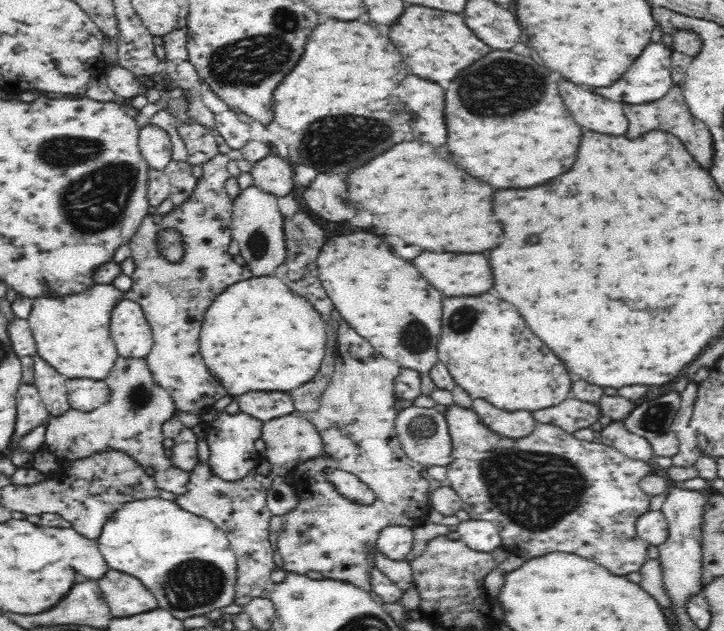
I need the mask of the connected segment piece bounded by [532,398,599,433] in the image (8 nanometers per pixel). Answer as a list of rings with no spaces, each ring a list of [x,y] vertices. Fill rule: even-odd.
[[[574,398],[564,400],[564,404],[558,404],[556,408],[546,408],[544,412],[532,412],[536,422],[554,424],[569,433],[573,433],[578,428],[590,426],[592,422],[598,420],[598,414],[599,410],[596,410],[596,405],[578,402]]]

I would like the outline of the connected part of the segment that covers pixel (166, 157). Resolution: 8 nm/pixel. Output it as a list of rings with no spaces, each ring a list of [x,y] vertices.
[[[152,123],[140,128],[137,145],[144,160],[152,169],[163,171],[171,159],[171,142],[168,135]]]

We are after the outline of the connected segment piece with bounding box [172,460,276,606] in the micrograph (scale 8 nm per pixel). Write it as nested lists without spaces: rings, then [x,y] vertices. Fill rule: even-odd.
[[[200,460],[189,470],[185,491],[174,495],[172,500],[180,510],[212,520],[227,534],[229,544],[237,556],[239,570],[236,604],[242,606],[256,597],[270,598],[275,585],[270,579],[276,567],[270,533],[267,530],[272,514],[266,506],[266,488],[256,474],[249,472],[238,480],[224,480],[212,470],[210,460]]]

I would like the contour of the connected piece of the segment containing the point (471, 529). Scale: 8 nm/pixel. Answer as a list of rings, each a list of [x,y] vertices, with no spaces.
[[[486,520],[462,521],[457,526],[456,534],[467,547],[476,551],[490,552],[502,546],[497,527]]]

